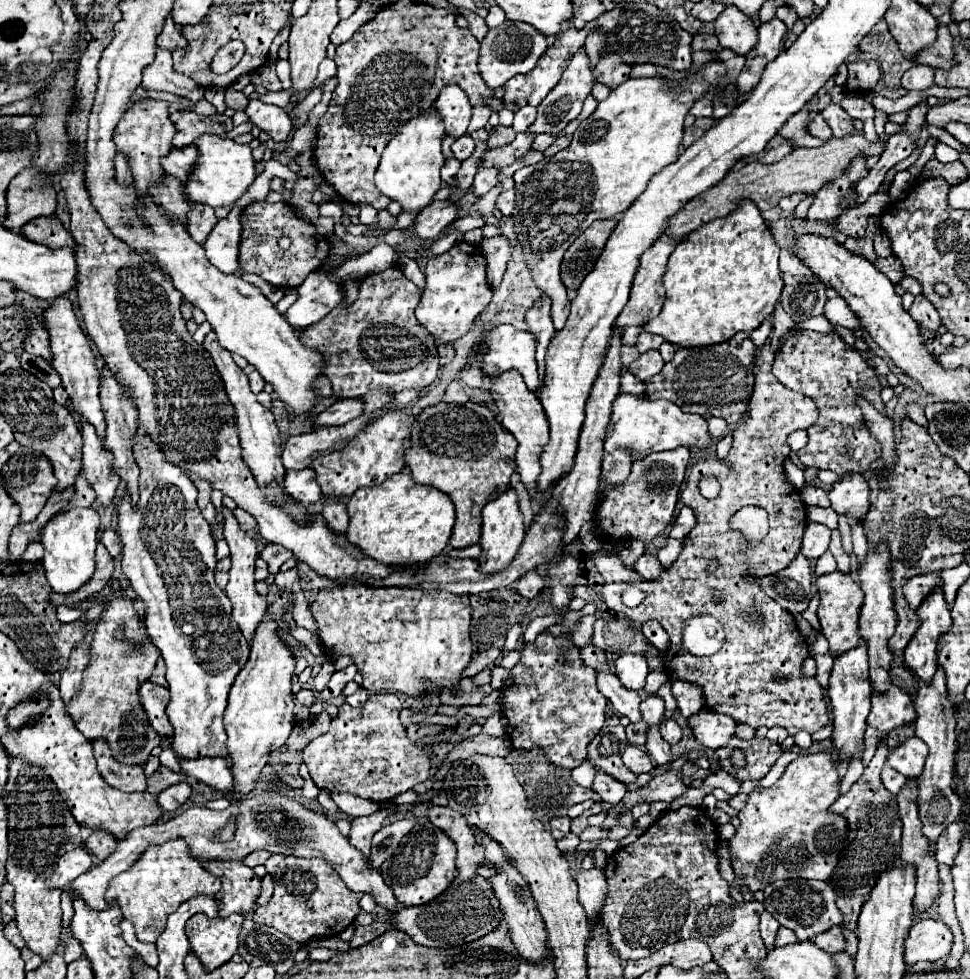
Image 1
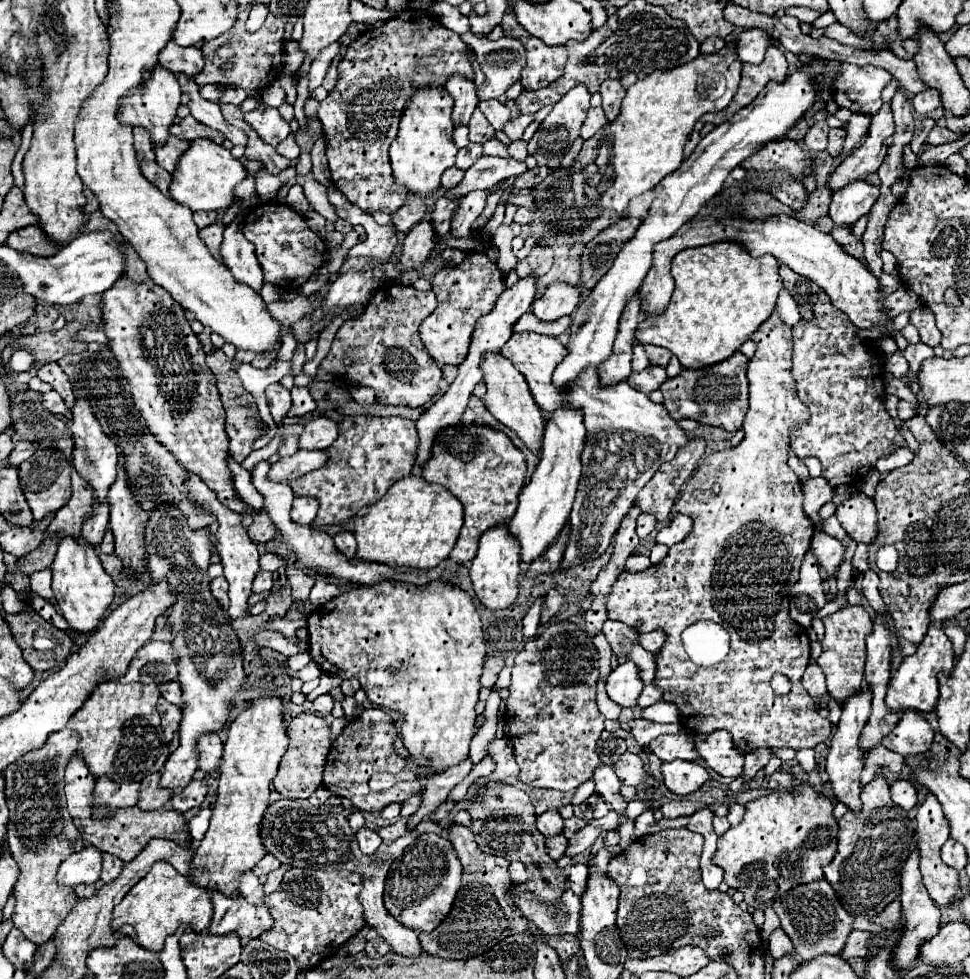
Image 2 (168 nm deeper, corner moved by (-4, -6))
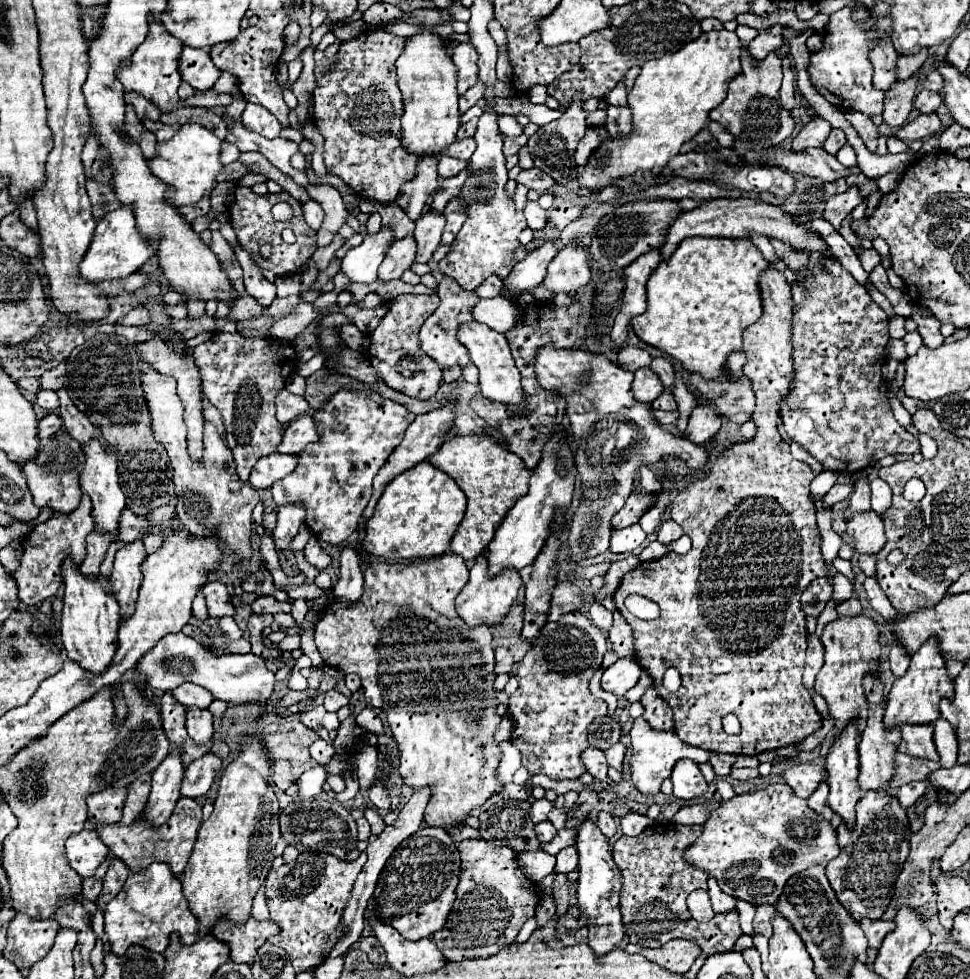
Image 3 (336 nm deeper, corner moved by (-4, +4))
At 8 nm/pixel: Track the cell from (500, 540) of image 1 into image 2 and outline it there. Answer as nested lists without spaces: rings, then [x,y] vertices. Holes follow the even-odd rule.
[[[496,525],[480,537],[478,555],[470,567],[470,579],[474,583],[476,597],[488,609],[504,609],[514,603],[518,595],[518,573],[520,573],[520,543],[508,531],[508,525]]]

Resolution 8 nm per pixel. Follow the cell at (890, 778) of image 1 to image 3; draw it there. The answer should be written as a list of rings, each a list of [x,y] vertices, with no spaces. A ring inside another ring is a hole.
[[[908,783],[908,785],[898,787],[896,797],[898,797],[902,809],[908,809],[908,807],[914,805],[924,793],[926,793],[926,783]]]

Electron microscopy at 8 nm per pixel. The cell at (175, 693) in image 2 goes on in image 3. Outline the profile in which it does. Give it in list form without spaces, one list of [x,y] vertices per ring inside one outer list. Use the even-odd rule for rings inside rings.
[[[184,683],[184,685],[180,685],[178,689],[174,689],[170,693],[182,705],[196,705],[200,709],[208,709],[210,703],[214,701],[214,697],[210,697],[210,691],[194,685],[194,683]]]

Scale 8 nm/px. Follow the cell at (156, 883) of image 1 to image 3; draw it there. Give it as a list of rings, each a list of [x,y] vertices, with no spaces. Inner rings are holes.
[[[152,863],[146,873],[130,873],[122,891],[106,903],[104,919],[108,945],[116,955],[124,955],[132,945],[162,953],[168,947],[172,933],[178,933],[180,941],[186,945],[198,941],[198,919],[194,919],[188,909],[180,879],[170,873],[166,863]]]

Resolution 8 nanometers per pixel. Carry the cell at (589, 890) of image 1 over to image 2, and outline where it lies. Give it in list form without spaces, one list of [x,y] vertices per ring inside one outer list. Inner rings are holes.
[[[574,863],[568,869],[568,881],[570,881],[570,889],[574,891],[574,895],[582,895],[586,891],[586,883],[588,883],[588,867],[582,863]]]

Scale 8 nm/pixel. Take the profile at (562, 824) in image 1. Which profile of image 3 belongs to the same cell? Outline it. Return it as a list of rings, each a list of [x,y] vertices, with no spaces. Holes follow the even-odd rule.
[[[536,799],[530,807],[530,819],[532,823],[540,823],[546,821],[546,815],[550,813],[550,809],[554,809],[554,805],[548,799]]]

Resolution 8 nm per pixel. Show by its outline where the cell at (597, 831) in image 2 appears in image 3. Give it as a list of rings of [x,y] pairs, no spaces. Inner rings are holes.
[[[562,829],[562,831],[556,833],[556,837],[554,837],[552,841],[542,843],[540,849],[546,851],[546,853],[550,853],[550,855],[558,855],[560,849],[570,847],[570,845],[574,845],[574,843],[576,843],[576,829]]]

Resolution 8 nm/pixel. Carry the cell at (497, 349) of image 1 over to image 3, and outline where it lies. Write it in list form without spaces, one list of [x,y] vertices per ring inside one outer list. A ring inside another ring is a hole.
[[[544,345],[536,355],[534,369],[540,385],[544,389],[558,391],[558,395],[566,401],[566,417],[570,421],[572,437],[578,443],[574,461],[584,481],[584,493],[574,513],[568,537],[570,561],[578,563],[608,549],[612,533],[610,519],[634,491],[636,471],[642,465],[650,467],[664,455],[676,455],[688,465],[688,469],[704,471],[708,453],[702,445],[692,445],[692,441],[676,439],[672,433],[664,431],[662,425],[650,415],[652,407],[648,403],[638,403],[632,397],[630,385],[634,375],[608,361],[604,355],[594,355],[582,349],[558,351],[552,345]],[[622,423],[632,429],[630,441],[626,445],[618,445],[618,427]]]

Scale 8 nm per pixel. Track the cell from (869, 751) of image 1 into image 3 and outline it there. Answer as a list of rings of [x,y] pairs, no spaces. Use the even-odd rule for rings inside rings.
[[[898,753],[896,757],[896,775],[892,779],[892,787],[906,785],[910,781],[924,781],[932,771],[940,769],[938,763],[928,759],[914,759],[910,755]]]

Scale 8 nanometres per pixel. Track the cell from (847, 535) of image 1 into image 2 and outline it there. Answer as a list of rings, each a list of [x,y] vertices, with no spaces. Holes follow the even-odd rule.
[[[858,543],[856,553],[852,557],[852,567],[856,571],[866,571],[868,569],[868,547],[864,543]]]

